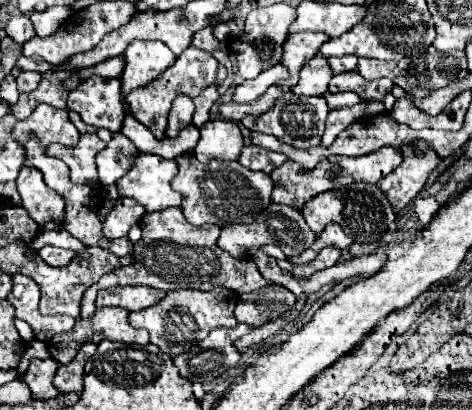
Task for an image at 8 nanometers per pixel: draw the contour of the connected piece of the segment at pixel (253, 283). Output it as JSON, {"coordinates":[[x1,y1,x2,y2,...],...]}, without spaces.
{"coordinates":[[168,208,164,212,152,212,144,214,140,220,142,238,136,242,136,266,130,264,126,268,118,268,112,274,106,274,100,278,98,284,90,286,90,290,82,298,82,318,90,318,96,312,94,300,96,292,102,288,112,286,150,286,160,290,174,290,174,288,196,288,196,290,212,290,214,286,224,286,236,294,254,292,266,286,267,282,260,276,258,266,254,260,236,260,230,254,224,254,216,246,220,226,208,224,208,226,192,226,186,222,180,208]]}

